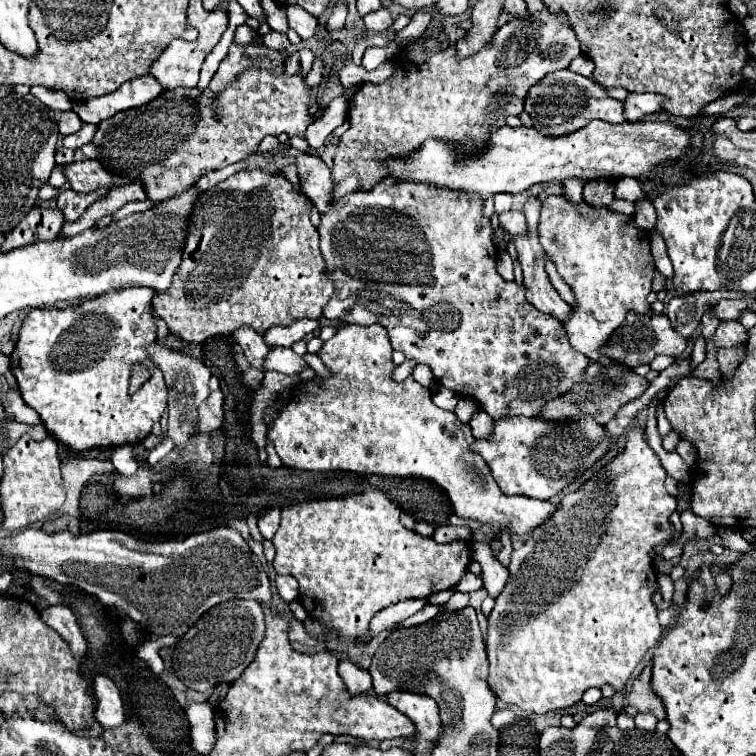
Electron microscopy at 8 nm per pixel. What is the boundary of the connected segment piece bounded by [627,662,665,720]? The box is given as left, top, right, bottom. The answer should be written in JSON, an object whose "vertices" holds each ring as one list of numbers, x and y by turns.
{"vertices":[[651,662,633,680,631,692,627,694,627,702,633,704,639,712,653,712,659,720,665,718,665,708,661,704,661,698,651,688]]}

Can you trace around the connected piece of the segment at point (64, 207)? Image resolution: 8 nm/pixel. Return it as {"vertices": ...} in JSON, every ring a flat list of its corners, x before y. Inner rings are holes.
{"vertices":[[99,188,95,192,89,194,77,194,73,190,61,190,57,196,57,208,63,212,63,220,65,222,75,222,83,216,83,210,87,210,87,206,91,206,97,198,105,196,109,192,109,188]]}

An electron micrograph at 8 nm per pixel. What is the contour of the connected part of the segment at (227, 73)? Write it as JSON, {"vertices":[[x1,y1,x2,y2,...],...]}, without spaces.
{"vertices":[[233,42,229,46,227,56,219,64,219,70,209,82,209,90,213,94,223,92,227,84,235,82,247,70,265,68,265,70,273,70,273,74,277,76,283,72,283,64,285,64,285,58,277,50,271,50,267,46,239,46]]}

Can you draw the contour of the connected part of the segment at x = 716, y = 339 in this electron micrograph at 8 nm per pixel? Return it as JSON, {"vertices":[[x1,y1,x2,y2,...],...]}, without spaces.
{"vertices":[[721,322,713,338,707,342,707,360,715,360,717,348,733,348,737,344,745,344,747,334,749,330,741,322]]}

